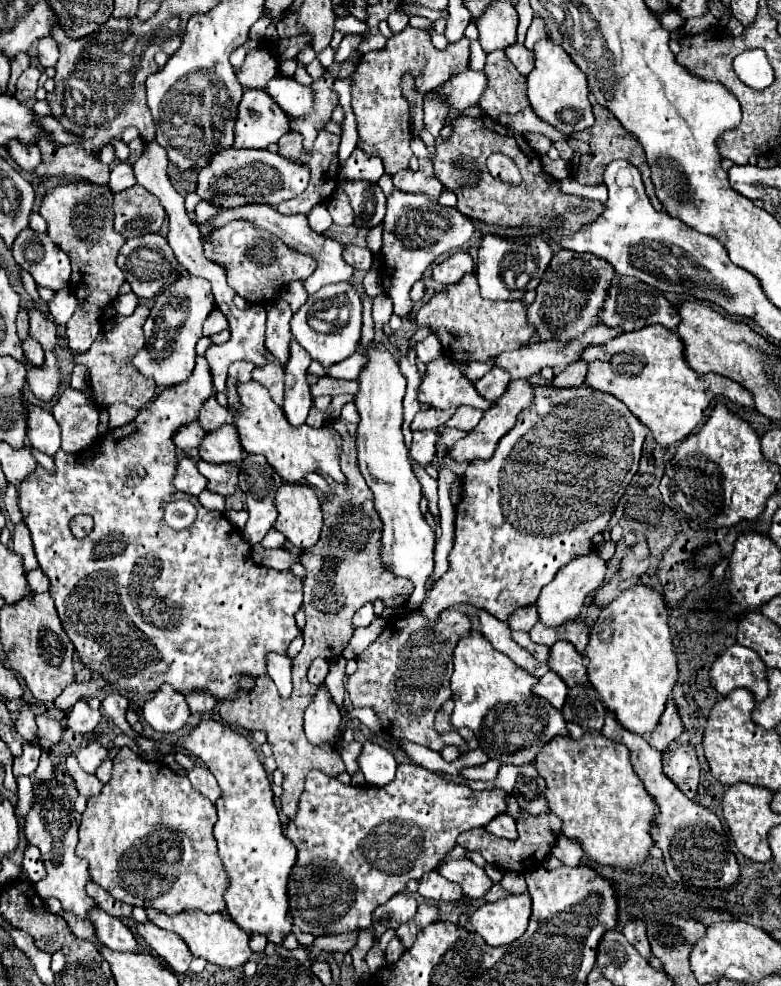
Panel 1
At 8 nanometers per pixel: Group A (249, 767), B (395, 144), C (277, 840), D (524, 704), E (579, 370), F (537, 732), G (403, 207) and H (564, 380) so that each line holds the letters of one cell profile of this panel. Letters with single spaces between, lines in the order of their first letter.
A C
B
D F
E H
G

